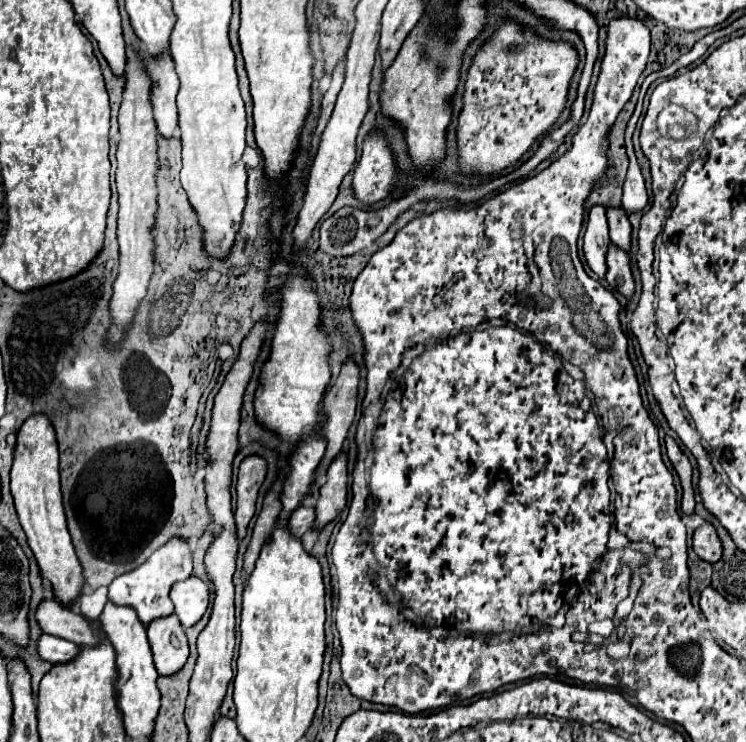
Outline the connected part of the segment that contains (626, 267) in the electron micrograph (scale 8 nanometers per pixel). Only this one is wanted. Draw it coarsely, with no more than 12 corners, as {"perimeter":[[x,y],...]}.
{"perimeter":[[609,247],[607,283],[623,297],[635,293],[631,259],[625,251]]}

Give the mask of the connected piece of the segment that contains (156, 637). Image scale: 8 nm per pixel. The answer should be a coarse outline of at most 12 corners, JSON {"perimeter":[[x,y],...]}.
{"perimeter":[[177,615],[147,629],[159,675],[177,673],[189,657]]}

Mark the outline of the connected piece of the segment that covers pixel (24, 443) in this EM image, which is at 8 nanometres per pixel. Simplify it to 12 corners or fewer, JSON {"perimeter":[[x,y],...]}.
{"perimeter":[[43,413],[17,431],[11,493],[27,543],[69,607],[85,579]]}

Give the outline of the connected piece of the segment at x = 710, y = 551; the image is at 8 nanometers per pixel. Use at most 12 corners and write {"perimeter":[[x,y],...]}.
{"perimeter":[[709,521],[693,533],[693,551],[709,563],[721,559],[721,541]]}

